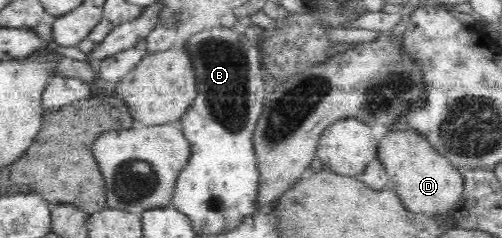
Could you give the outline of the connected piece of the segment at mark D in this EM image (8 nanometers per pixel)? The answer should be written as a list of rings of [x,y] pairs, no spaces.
[[[412,129],[403,132],[395,130],[378,138],[377,159],[387,171],[389,188],[399,196],[407,210],[434,216],[439,212],[449,212],[458,204],[464,192],[463,175],[425,137]]]

